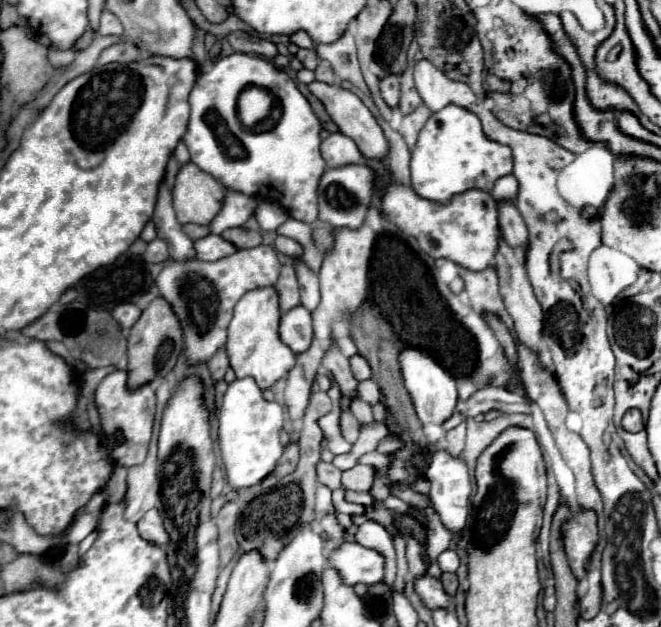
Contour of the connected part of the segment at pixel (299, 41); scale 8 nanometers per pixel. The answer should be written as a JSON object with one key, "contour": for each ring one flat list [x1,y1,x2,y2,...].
{"contour":[[303,30,295,32,295,34,291,36,291,42,293,42,293,44,297,44,299,48,315,48,315,42,313,42,313,40,311,40,311,36,309,36,307,32,303,32]]}

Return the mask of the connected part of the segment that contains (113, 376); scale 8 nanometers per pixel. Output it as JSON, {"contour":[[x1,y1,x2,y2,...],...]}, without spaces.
{"contour":[[115,370,99,382,99,386,95,390,95,404,99,408,101,426,103,426,105,434,113,434,115,430,119,430,125,438,125,444,113,446,111,456,113,456,115,464,119,464,123,468,143,464,147,458,147,448,149,448,151,428,153,428,153,418,155,418,155,392,151,390,151,386,143,384,135,390,129,390,127,372]]}

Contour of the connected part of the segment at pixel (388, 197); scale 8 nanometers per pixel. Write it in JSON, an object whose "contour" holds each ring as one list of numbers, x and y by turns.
{"contour":[[393,184,383,196,383,212,401,232,413,236,421,250,433,258,447,258,475,272,495,266,495,254,503,234,499,226,499,206,489,192,467,190,457,194,449,204,439,204,419,198,409,186]]}

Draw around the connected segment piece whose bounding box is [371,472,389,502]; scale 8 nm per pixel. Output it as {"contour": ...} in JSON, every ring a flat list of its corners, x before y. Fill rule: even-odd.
{"contour":[[377,472,377,480,375,480,375,486,371,488,371,494,377,498,377,502,383,502,387,496,389,496,389,488,385,486,385,480,381,478,381,474]]}

